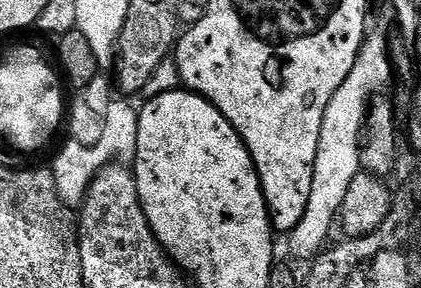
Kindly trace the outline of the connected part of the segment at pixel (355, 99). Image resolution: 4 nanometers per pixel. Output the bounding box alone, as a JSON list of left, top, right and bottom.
[287,34,393,260]

